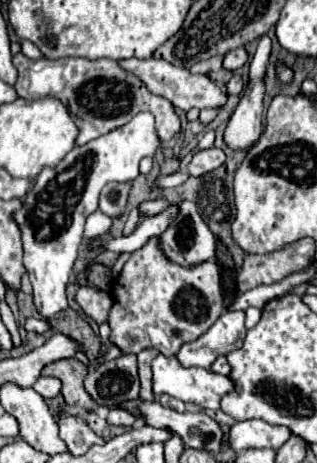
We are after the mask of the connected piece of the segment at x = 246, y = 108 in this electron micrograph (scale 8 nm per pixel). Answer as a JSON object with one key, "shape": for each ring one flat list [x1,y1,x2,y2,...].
{"shape":[[264,35,258,41,256,53,250,61,248,83,244,95,228,121,224,139,232,149,250,149,262,135,262,101,264,101,264,75,270,59,270,37]]}

